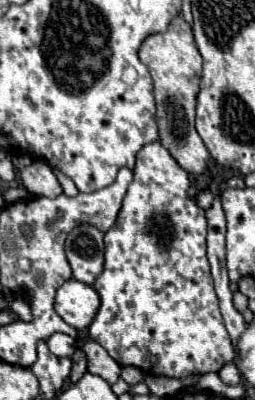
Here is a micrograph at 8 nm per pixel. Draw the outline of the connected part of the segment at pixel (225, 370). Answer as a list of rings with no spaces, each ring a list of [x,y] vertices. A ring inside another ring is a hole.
[[[225,364],[219,370],[219,376],[225,384],[239,384],[239,374],[235,374],[235,364]]]

